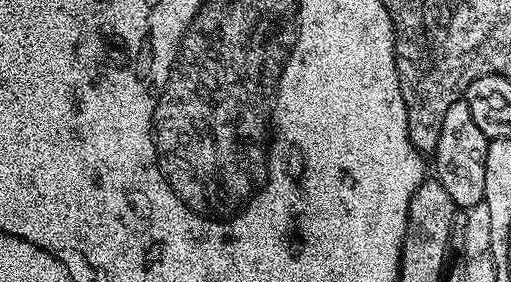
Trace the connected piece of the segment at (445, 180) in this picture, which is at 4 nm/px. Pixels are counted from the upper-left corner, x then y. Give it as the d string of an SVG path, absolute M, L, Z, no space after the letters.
M453 101L442 117L442 133L438 133L438 145L434 152L436 158L435 178L439 179L442 189L450 193L457 208L467 209L484 202L486 189L486 153L490 140L478 129L470 105L463 101Z

